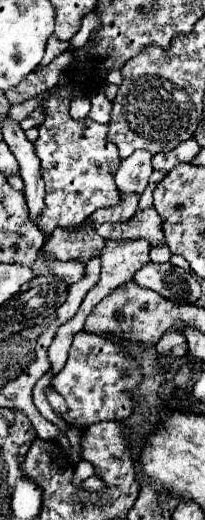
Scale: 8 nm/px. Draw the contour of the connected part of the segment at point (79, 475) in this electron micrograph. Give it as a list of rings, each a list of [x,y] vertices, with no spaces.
[[[79,461],[77,463],[77,467],[75,467],[75,475],[73,475],[73,485],[77,487],[77,489],[81,489],[81,485],[83,485],[83,481],[85,479],[89,479],[91,475],[95,475],[95,471],[93,471],[93,465],[89,463],[89,461]]]

